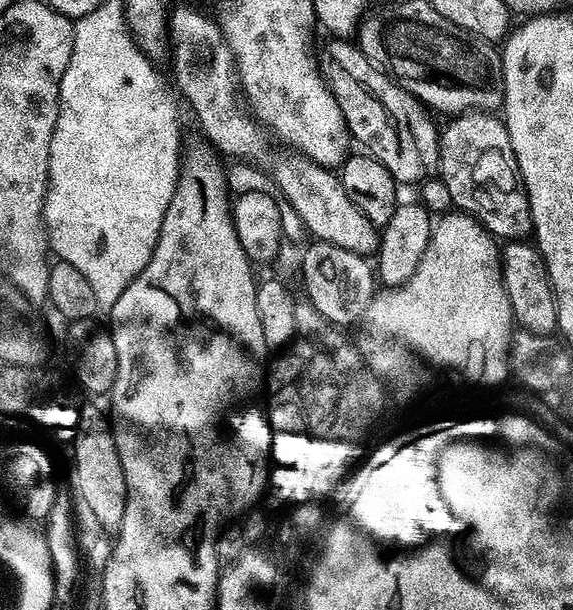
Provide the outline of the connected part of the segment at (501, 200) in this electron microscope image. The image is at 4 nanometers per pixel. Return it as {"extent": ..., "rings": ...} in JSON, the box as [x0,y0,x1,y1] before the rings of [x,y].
{"extent":[439,109,533,239],"rings":[[[471,109],[458,113],[446,129],[440,130],[441,160],[439,177],[447,185],[454,206],[476,217],[494,237],[498,239],[525,239],[533,232],[533,220],[529,210],[529,200],[521,172],[507,135],[507,127],[500,116],[492,117],[492,112]]]}

